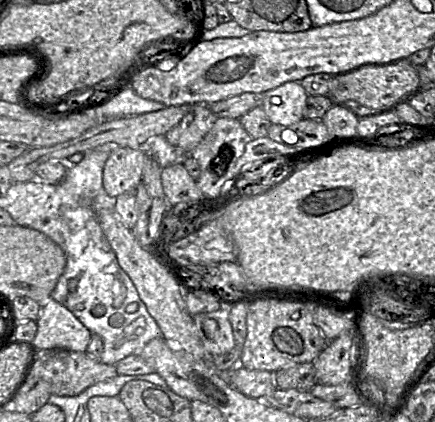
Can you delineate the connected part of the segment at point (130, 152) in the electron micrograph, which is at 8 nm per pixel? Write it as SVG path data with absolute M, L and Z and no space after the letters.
M114 147L103 169L103 188L108 196L134 192L142 181L146 153L141 149Z

